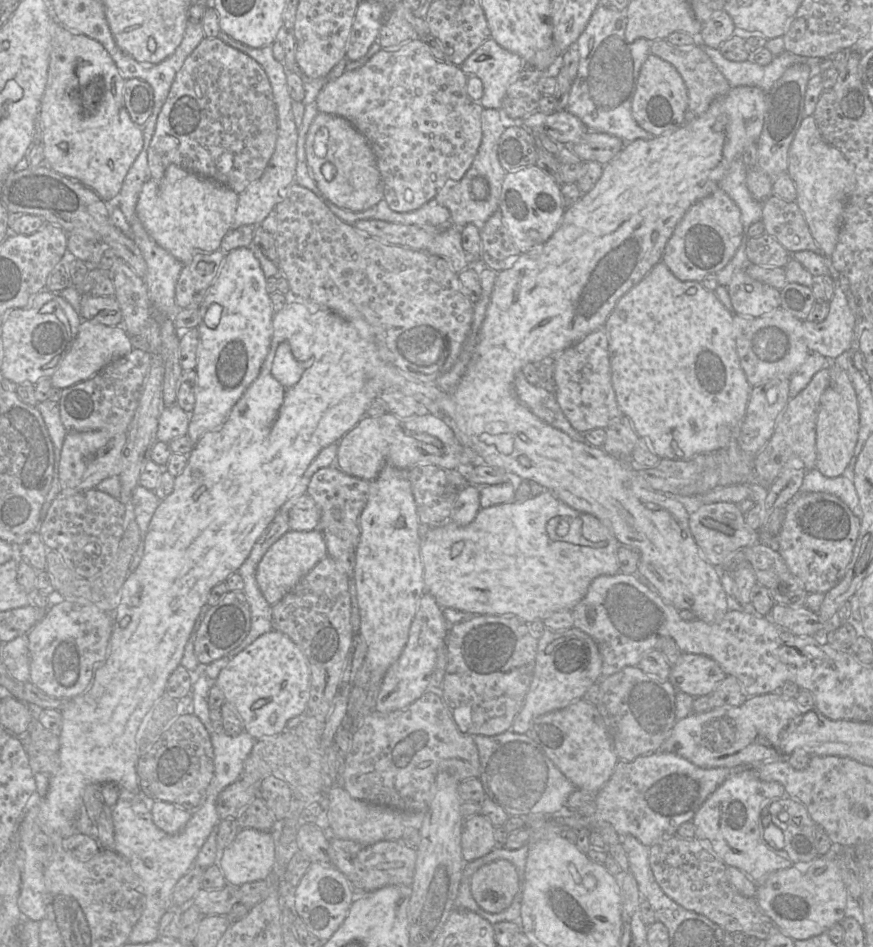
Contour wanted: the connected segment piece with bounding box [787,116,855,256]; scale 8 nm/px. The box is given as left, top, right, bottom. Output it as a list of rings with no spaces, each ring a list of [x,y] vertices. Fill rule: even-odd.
[[[813,116],[803,118],[792,141],[787,172],[796,186],[796,203],[813,239],[826,256],[831,256],[838,242],[845,204],[855,187],[855,174],[841,151],[824,140]]]

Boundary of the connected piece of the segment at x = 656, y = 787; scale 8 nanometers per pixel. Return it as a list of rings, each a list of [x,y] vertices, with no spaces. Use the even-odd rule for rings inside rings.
[[[660,751],[640,756],[631,762],[619,760],[610,779],[596,794],[596,812],[593,816],[573,814],[572,809],[565,808],[565,811],[555,818],[574,830],[590,829],[598,821],[605,821],[613,826],[620,837],[632,835],[642,844],[651,847],[665,838],[676,835],[680,825],[693,820],[705,800],[739,769],[702,768],[677,754]]]

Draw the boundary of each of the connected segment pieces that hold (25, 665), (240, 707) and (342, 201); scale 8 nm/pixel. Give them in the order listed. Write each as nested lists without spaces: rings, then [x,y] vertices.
[[[21,635],[3,643],[1,647],[3,664],[11,676],[22,683],[30,681],[30,654],[28,635]]]
[[[273,629],[233,656],[212,683],[222,690],[225,701],[233,705],[243,721],[244,730],[258,740],[282,733],[288,720],[307,712],[311,674],[308,659],[297,644],[286,634]]]
[[[319,112],[308,130],[305,153],[318,188],[339,208],[361,212],[384,198],[382,173],[376,154],[365,135],[346,118]]]

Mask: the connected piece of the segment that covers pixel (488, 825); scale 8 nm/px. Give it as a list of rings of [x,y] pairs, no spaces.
[[[479,813],[464,821],[462,826],[462,856],[466,862],[481,858],[497,847],[495,826]]]

